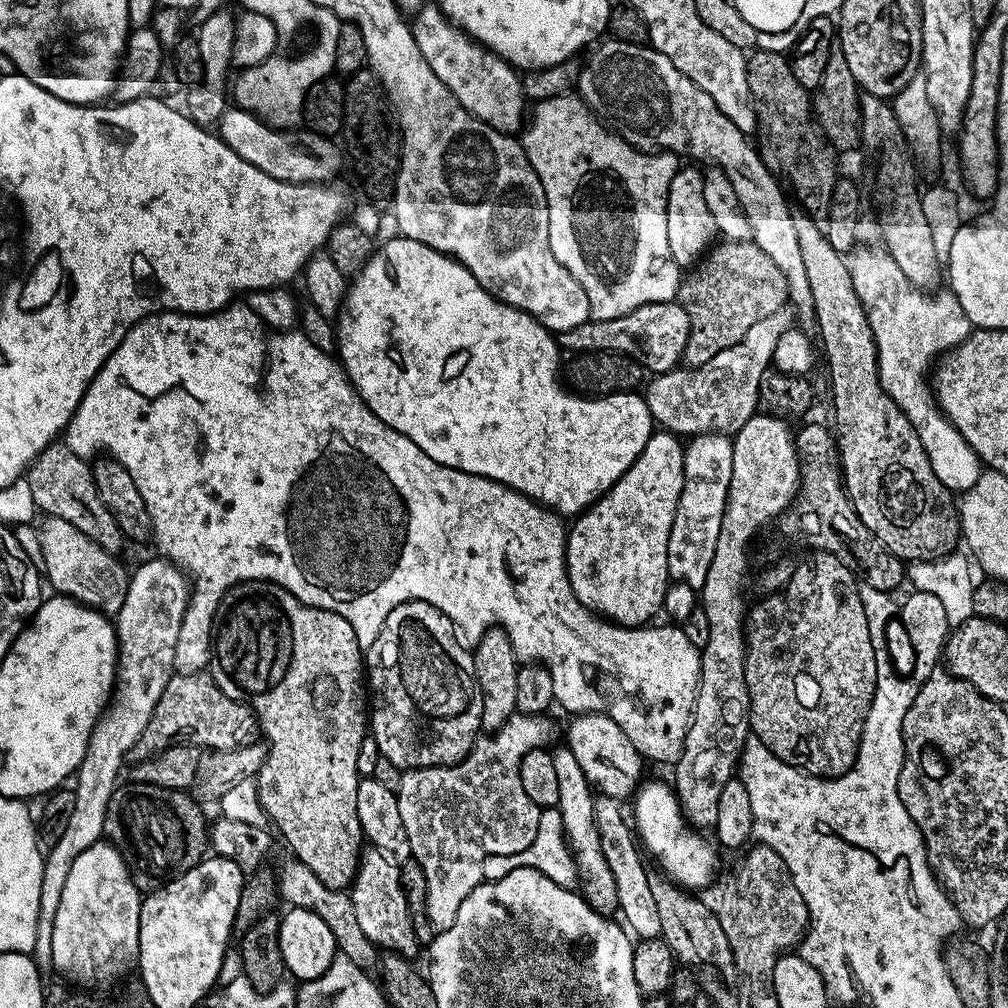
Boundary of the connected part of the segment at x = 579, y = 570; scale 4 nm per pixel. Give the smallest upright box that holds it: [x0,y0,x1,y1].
[566,430,685,626]

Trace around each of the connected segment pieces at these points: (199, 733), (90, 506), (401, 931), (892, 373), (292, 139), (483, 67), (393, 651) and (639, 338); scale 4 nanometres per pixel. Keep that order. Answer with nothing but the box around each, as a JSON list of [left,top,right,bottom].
[[131,671,258,760],[26,442,126,554],[350,847,418,958],[847,247,982,494],[218,106,340,184],[410,3,526,134],[366,600,482,770],[558,300,690,374]]

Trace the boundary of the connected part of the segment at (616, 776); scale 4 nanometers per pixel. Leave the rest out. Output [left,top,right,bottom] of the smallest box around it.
[566,713,645,802]

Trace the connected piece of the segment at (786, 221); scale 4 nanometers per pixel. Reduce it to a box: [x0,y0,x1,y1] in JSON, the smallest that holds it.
[575,38,814,321]

